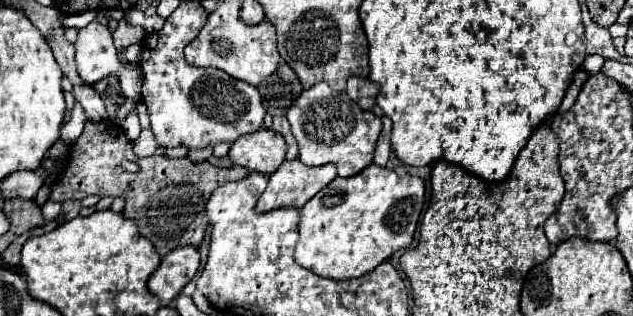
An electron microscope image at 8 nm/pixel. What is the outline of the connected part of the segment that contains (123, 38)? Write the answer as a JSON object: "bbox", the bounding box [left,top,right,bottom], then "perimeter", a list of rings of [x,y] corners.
{"bbox":[113,18,145,62],"perimeter":[[[123,18],[119,20],[119,26],[117,30],[113,32],[113,40],[115,40],[115,48],[119,52],[119,60],[121,62],[127,62],[125,58],[125,48],[129,48],[131,44],[141,44],[145,38],[145,30],[141,26],[133,26],[133,24],[127,24]]]}

